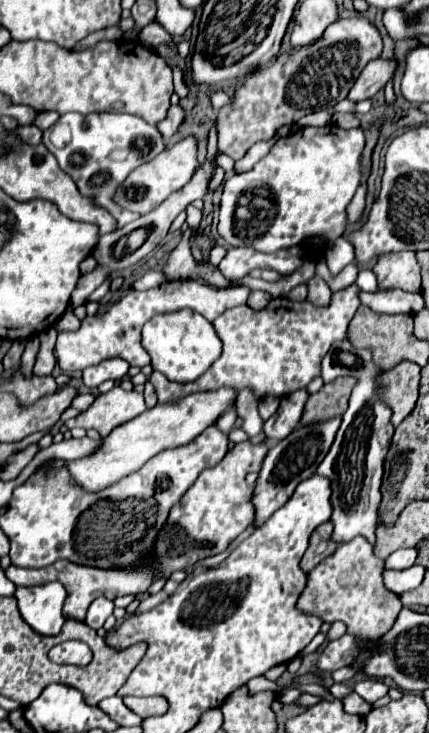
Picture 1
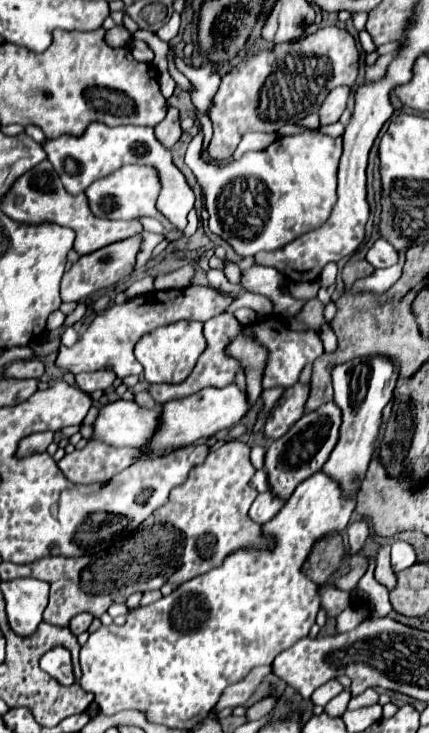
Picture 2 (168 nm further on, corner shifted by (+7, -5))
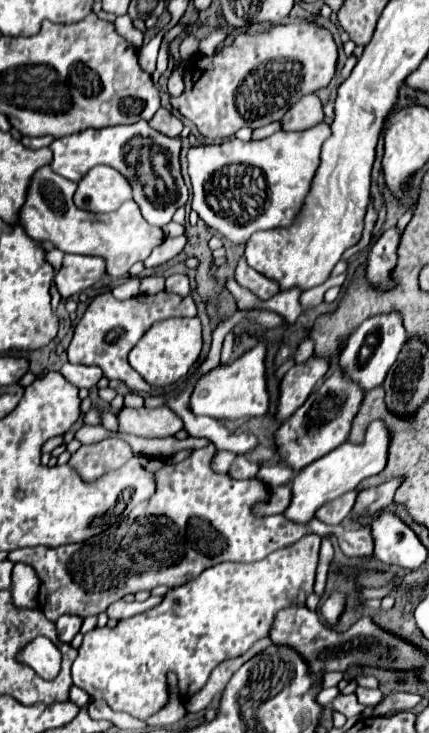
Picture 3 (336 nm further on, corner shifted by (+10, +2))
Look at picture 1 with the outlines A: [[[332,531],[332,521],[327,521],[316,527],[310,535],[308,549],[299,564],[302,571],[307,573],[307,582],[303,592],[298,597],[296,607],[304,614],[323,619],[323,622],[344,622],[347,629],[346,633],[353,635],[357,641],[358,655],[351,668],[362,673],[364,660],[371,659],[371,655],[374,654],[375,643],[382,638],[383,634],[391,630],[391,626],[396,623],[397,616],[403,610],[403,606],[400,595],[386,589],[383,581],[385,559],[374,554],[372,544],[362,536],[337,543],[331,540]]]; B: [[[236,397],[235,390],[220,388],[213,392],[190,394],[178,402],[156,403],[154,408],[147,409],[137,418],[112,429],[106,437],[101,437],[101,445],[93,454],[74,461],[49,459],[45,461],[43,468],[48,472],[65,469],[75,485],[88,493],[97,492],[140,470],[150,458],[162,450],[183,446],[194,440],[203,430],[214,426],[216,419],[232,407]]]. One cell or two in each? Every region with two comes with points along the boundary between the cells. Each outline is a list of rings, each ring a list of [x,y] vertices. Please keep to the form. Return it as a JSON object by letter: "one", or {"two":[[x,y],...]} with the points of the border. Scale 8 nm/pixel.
{"A":{"two":[[339,543],[330,555],[324,557],[308,573]]},"B":"one"}

